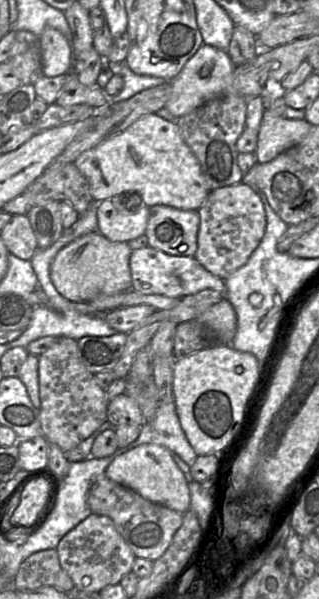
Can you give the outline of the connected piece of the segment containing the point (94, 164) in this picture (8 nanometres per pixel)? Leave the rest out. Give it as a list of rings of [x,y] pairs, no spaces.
[[[157,113],[139,118],[124,131],[84,151],[74,163],[88,181],[91,195],[97,202],[122,193],[138,193],[149,208],[154,205],[165,205],[180,210],[198,210],[210,193],[200,163],[185,143],[176,121],[166,120]]]

